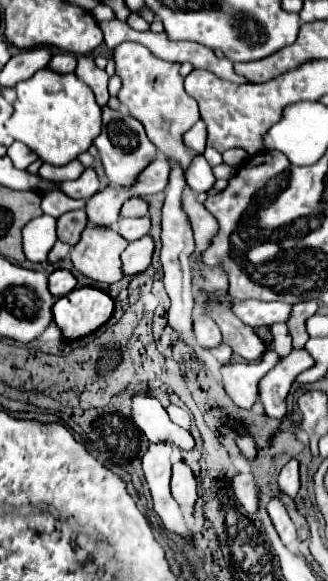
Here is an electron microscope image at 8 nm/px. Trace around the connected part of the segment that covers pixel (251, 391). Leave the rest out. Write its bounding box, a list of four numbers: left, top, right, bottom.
[220,351,280,409]

